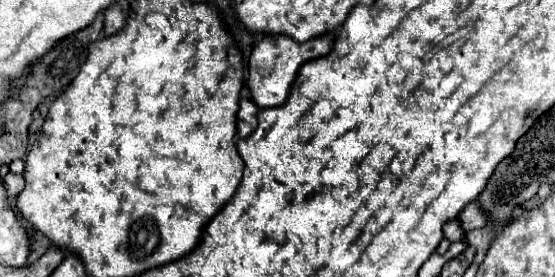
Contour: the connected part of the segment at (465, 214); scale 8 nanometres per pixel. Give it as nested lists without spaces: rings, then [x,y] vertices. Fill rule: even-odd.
[[[472,202],[458,214],[458,222],[462,224],[464,232],[470,232],[470,230],[482,228],[486,224],[486,214],[480,210],[480,206],[476,202]]]

